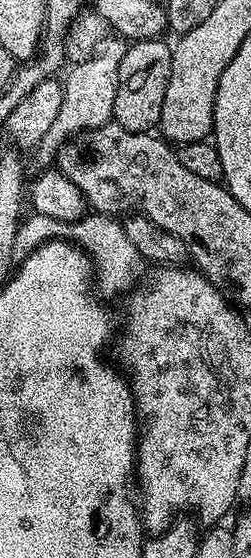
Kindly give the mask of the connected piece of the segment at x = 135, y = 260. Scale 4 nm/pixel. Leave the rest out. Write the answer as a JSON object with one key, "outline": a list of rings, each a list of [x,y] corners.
{"outline":[[[35,212],[29,215],[29,218],[27,215],[16,228],[16,244],[21,251],[24,249],[24,252],[31,252],[42,243],[53,240],[70,242],[74,246],[79,246],[92,259],[94,284],[105,299],[112,298],[115,294],[122,293],[123,295],[141,281],[146,270],[145,260],[138,252],[138,248],[134,248],[130,236],[126,236],[126,228],[119,217],[89,212],[78,220],[67,222],[53,220],[51,216],[42,216]]]}

